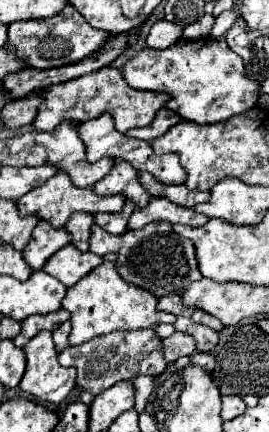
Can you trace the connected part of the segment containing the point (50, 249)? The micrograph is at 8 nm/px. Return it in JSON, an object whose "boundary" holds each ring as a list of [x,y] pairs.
{"boundary":[[[41,220],[31,234],[31,240],[23,250],[23,256],[33,270],[41,270],[45,262],[67,244],[69,244],[69,232],[65,232],[65,228],[53,228],[49,226],[49,222]]]}

